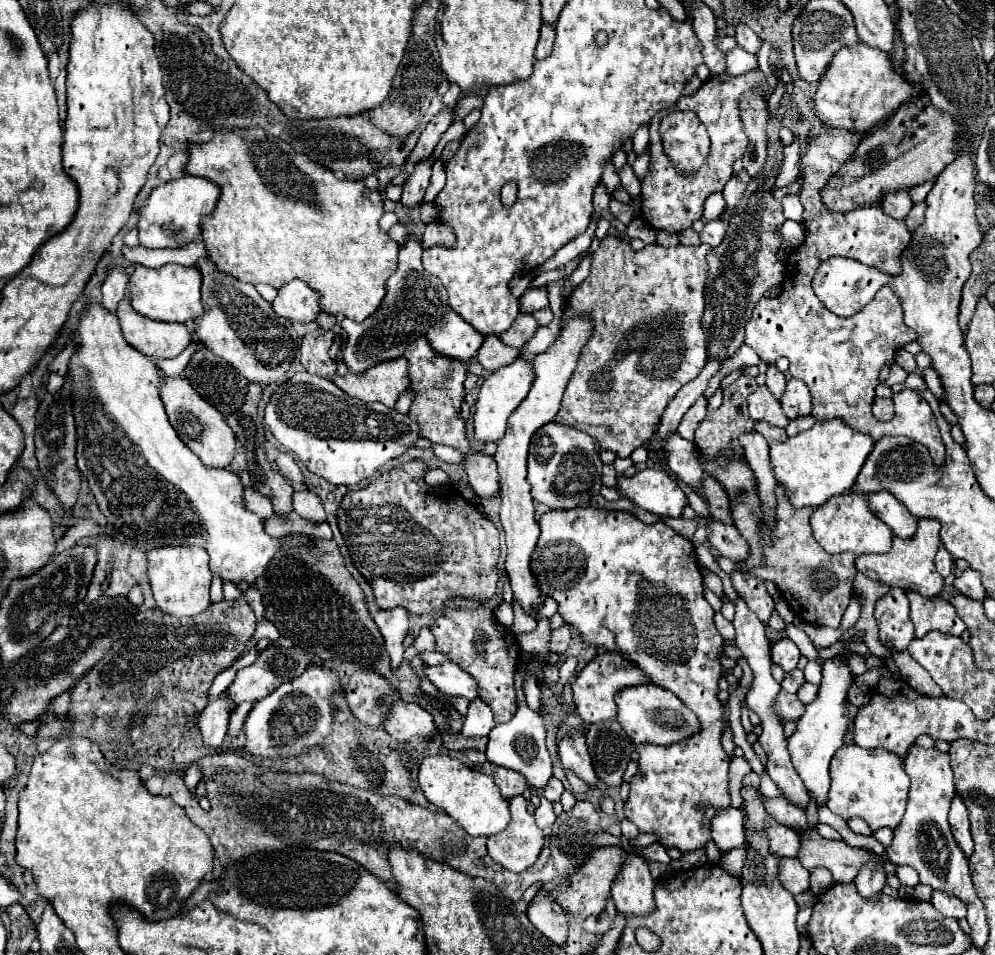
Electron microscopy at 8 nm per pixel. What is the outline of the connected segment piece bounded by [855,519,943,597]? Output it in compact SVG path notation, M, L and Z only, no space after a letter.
M919 519L919 527L917 527L915 535L911 539L895 537L893 549L889 553L885 553L885 555L875 555L875 553L859 555L855 561L857 571L873 581L879 581L885 585L897 585L897 587L907 589L907 591L917 591L923 597L939 595L939 591L943 589L943 577L935 571L935 565L933 565L935 553L941 545L939 529L941 529L941 523L937 519Z

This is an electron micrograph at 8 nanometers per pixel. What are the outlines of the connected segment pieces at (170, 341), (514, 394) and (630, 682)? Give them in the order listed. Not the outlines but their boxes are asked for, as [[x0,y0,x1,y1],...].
[[117,297,193,359],[475,357,535,441],[571,651,649,723]]

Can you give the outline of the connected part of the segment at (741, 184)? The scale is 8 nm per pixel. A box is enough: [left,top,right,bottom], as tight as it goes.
[723,169,747,207]

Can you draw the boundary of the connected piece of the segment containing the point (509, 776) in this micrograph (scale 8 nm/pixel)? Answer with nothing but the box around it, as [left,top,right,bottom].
[471,761,529,799]

